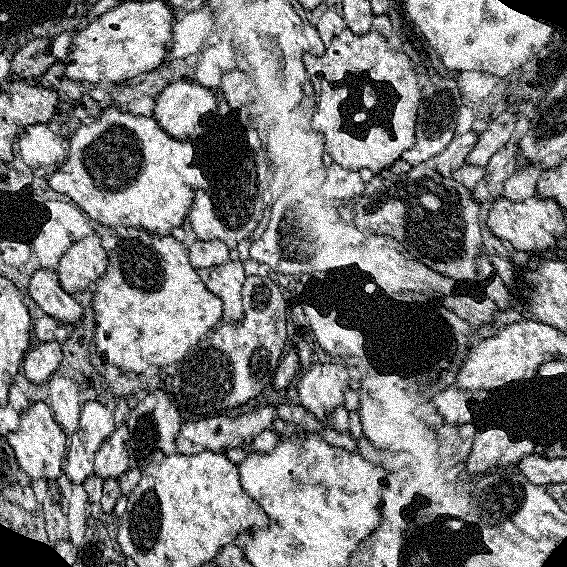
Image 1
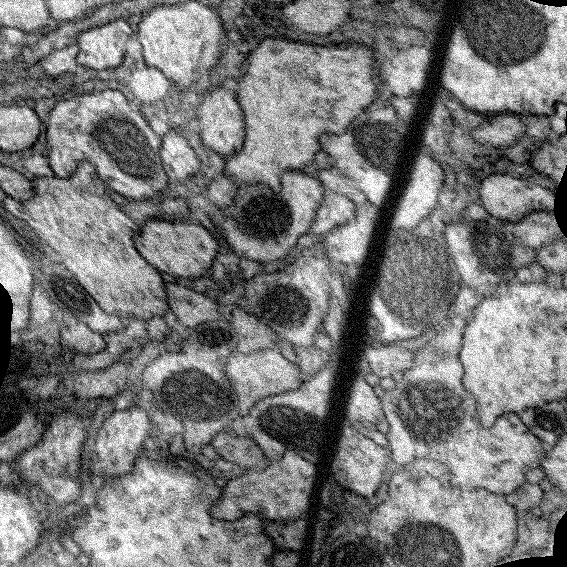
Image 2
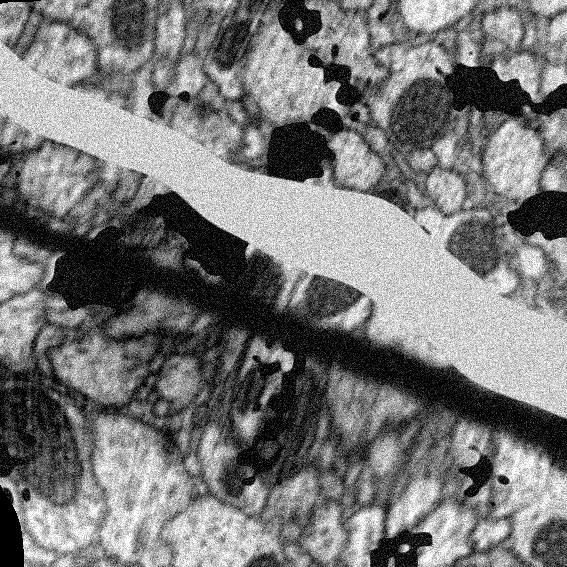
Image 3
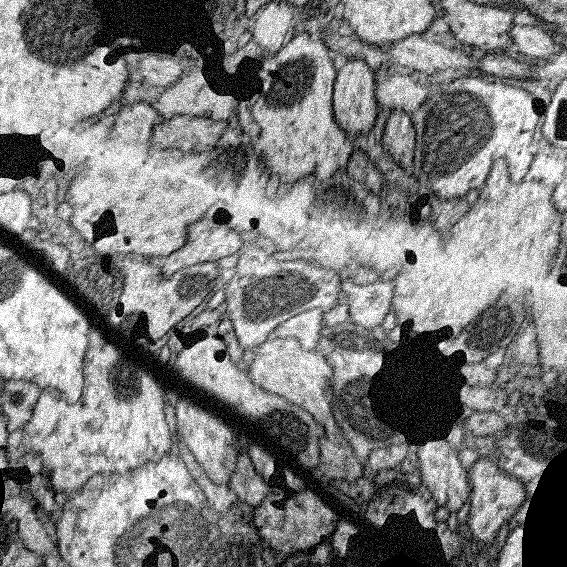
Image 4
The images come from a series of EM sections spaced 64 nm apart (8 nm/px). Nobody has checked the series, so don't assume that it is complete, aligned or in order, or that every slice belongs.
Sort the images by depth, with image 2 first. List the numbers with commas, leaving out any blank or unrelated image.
2, 4, 1, 3

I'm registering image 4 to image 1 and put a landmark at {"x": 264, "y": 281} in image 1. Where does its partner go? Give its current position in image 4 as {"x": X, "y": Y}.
{"x": 216, "y": 280}

